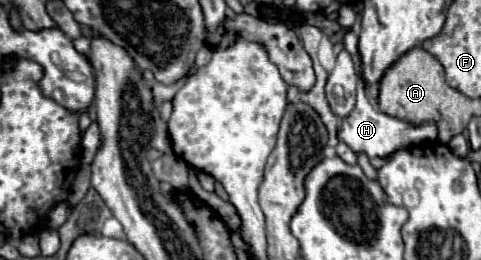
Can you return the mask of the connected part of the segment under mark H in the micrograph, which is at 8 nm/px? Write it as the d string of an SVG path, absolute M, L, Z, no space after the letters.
M353 30L345 36L343 46L353 58L353 64L355 64L355 70L357 70L357 76L359 76L359 84L357 84L357 104L355 104L353 112L343 120L343 126L339 130L339 140L345 142L347 146L351 146L353 152L365 152L369 158L375 158L375 156L385 158L393 150L437 140L437 124L435 122L423 122L423 124L415 126L415 124L409 124L405 120L399 120L399 118L393 118L393 116L387 116L387 114L379 112L377 106L371 104L371 100L367 96L367 90L365 90L367 84L361 78L361 58L359 58L359 50L357 50L357 34Z

